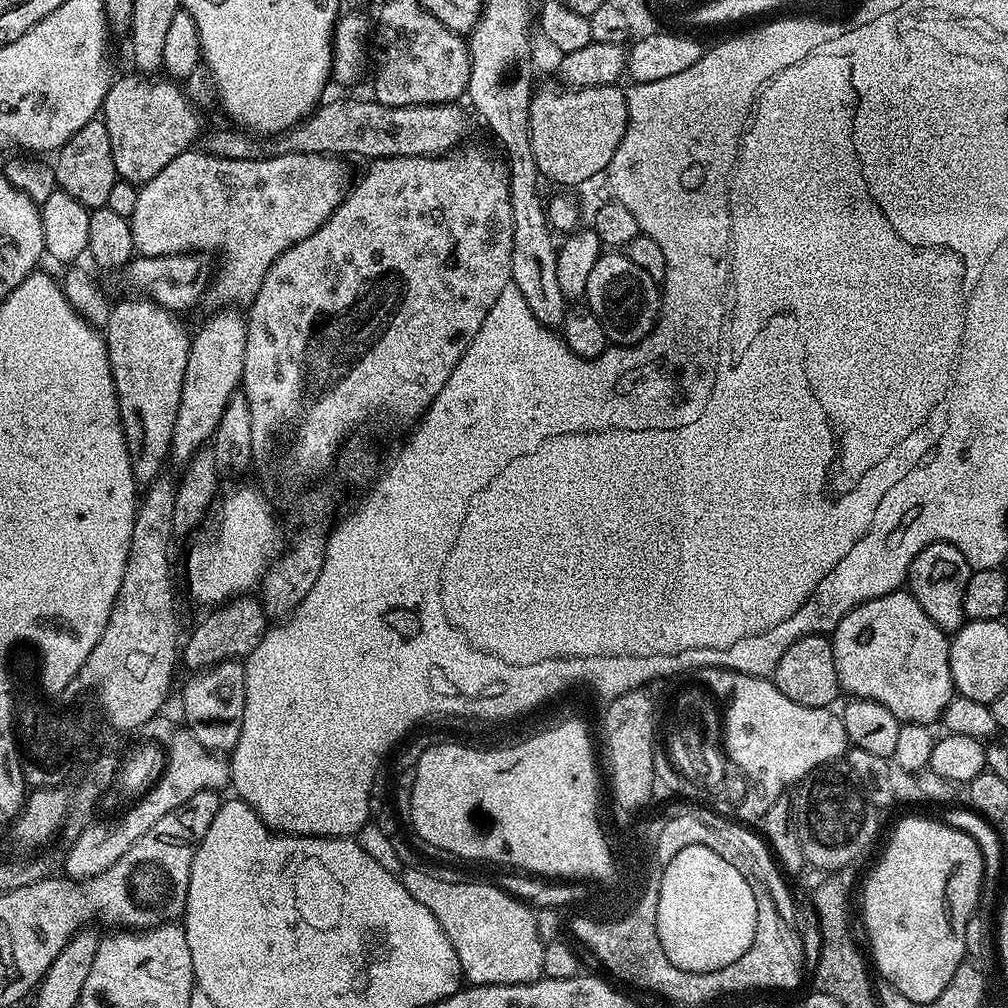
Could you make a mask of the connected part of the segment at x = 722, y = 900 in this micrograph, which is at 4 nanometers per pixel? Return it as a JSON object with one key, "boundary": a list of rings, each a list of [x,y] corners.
{"boundary":[[[688,846],[663,865],[656,930],[666,957],[674,966],[708,972],[736,962],[750,950],[757,918],[750,882],[711,846]]]}

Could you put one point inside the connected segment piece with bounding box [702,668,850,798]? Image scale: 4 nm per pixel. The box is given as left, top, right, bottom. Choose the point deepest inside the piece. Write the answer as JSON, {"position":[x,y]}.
{"position":[776,741]}

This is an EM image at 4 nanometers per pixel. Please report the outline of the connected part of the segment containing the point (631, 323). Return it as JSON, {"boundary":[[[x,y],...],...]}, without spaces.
{"boundary":[[[608,250],[594,262],[593,270],[586,281],[586,303],[604,324],[604,332],[616,346],[637,344],[648,336],[656,324],[660,310],[660,293],[657,281],[650,278],[642,266],[633,262],[631,256],[616,250]]]}

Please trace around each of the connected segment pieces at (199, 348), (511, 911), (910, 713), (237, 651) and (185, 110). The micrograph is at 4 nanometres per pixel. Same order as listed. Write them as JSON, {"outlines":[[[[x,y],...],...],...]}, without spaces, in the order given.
{"outlines":[[[[239,307],[216,310],[212,317],[191,337],[186,358],[186,376],[182,378],[182,396],[178,418],[174,418],[171,459],[187,462],[200,447],[207,445],[216,433],[226,402],[241,387],[246,358],[248,321]]],[[[407,868],[402,872],[406,890],[434,914],[446,938],[450,938],[469,985],[528,984],[543,977],[545,941],[540,939],[531,907],[492,884],[459,884],[456,880],[439,880],[420,868]]],[[[911,591],[891,592],[880,598],[874,598],[870,602],[857,604],[854,610],[850,610],[850,614],[846,614],[842,618],[842,622],[838,622],[838,626],[830,633],[830,639],[834,650],[834,670],[838,670],[840,687],[849,697],[882,702],[892,714],[906,724],[927,724],[932,726],[935,725],[935,720],[937,723],[943,717],[946,706],[951,702],[954,695],[952,675],[950,674],[950,654],[948,653],[950,640],[944,629],[939,628],[930,618],[930,614],[926,614],[926,610],[912,597]]],[[[252,594],[234,596],[223,606],[213,607],[209,612],[212,613],[189,636],[187,633],[183,641],[182,664],[183,667],[185,664],[188,670],[211,668],[221,660],[246,658],[264,637],[270,624],[270,618],[264,612],[263,603]]],[[[131,74],[132,76],[119,76],[117,75],[115,79],[113,79],[112,83],[108,85],[108,93],[106,94],[106,98],[104,99],[104,106],[102,109],[102,119],[104,122],[104,125],[106,126],[106,134],[110,134],[110,154],[114,154],[114,170],[116,171],[117,177],[122,180],[128,180],[132,184],[135,184],[137,186],[141,184],[145,184],[146,182],[150,182],[150,178],[154,178],[154,174],[159,174],[161,170],[166,170],[166,166],[170,166],[170,162],[174,162],[174,158],[178,158],[178,154],[182,154],[183,152],[189,151],[199,141],[201,135],[202,135],[202,127],[200,128],[200,116],[198,113],[196,113],[196,108],[194,105],[191,104],[190,101],[187,100],[186,97],[184,97],[184,92],[179,83],[173,82],[171,79],[163,78],[164,80],[156,80],[160,78],[153,78],[151,75],[148,74]]]]}

